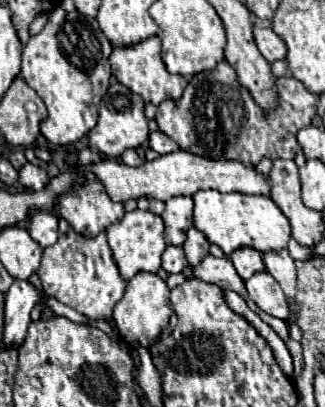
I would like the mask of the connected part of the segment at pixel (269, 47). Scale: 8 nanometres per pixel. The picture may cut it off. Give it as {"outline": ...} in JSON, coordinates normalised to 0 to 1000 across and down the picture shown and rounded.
{"outline":[[[782,64],[782,98],[794,123],[806,128],[806,138],[825,152],[843,147],[874,147],[880,143],[880,108],[868,103],[862,88],[849,88],[837,79],[837,69],[806,69],[806,64]]]}

